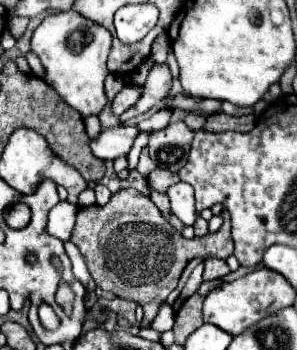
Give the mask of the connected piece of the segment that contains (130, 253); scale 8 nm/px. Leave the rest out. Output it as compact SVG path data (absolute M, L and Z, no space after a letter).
M136 189L116 193L108 205L82 207L76 217L72 243L82 249L82 257L98 287L112 291L116 297L136 301L144 309L140 327L150 327L158 307L176 289L186 263L194 257L228 259L234 251L232 239L206 237L184 239L158 211L158 207Z

